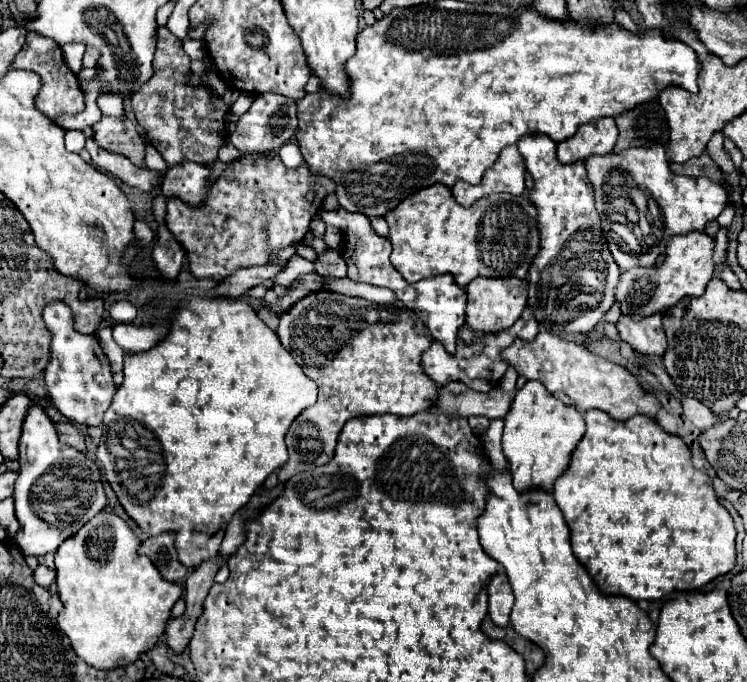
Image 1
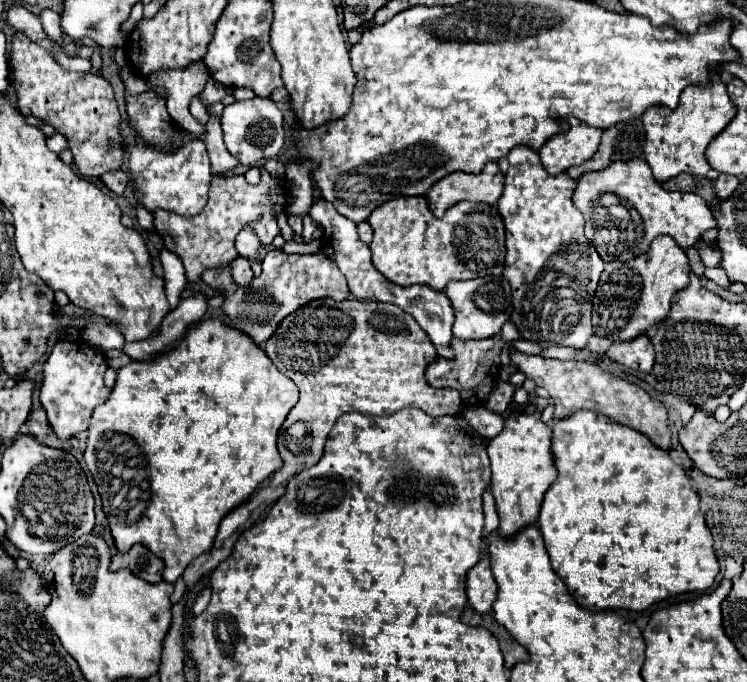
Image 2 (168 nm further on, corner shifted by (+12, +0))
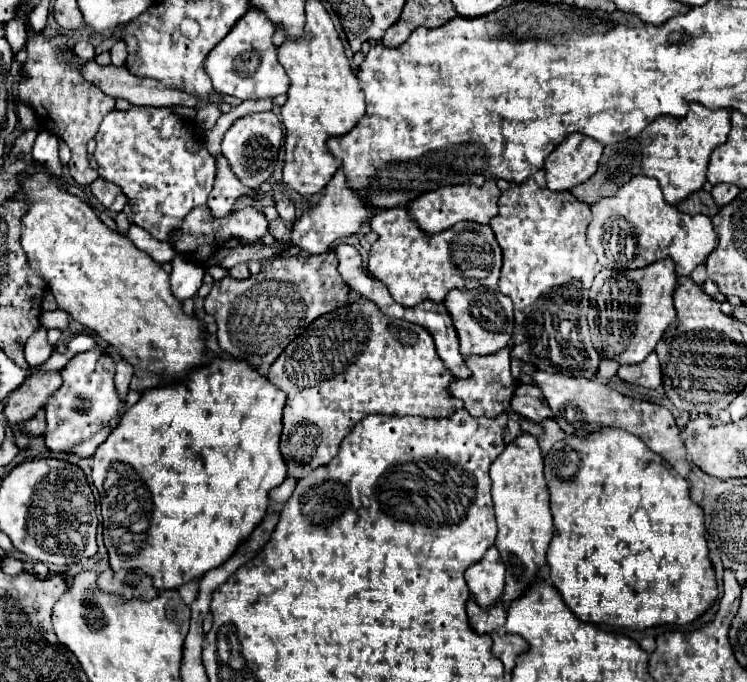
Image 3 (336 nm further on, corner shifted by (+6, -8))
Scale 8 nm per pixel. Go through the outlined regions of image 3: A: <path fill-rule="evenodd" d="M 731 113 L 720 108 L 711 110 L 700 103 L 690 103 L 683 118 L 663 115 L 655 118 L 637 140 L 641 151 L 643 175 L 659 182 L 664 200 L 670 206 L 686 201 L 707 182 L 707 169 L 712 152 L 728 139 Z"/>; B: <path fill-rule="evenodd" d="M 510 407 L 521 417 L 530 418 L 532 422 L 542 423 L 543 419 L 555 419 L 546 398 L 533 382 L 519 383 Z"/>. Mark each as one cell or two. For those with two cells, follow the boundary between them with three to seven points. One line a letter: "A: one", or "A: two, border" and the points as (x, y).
A: one
B: one

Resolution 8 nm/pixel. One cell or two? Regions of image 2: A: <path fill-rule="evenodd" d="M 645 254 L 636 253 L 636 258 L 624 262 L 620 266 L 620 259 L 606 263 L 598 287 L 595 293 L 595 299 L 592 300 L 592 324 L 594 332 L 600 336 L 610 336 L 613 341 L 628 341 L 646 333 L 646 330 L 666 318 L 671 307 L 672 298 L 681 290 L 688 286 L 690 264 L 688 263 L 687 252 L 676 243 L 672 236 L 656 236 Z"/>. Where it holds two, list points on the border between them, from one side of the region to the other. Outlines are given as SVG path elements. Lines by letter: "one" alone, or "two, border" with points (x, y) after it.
A: one

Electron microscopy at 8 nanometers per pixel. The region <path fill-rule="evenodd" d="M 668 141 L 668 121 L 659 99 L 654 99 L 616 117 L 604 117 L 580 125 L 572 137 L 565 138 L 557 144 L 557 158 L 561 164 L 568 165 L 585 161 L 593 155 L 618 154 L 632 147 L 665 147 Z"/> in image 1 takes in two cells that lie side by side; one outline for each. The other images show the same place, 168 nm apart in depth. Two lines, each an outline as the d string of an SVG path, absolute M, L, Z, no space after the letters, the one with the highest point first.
M659 99L638 105L633 110L613 117L613 120L619 131L613 153L618 154L632 147L668 145L668 121Z
M604 117L582 124L570 138L557 144L557 158L561 164L568 165L585 161L593 155L613 153L619 136L613 117Z

